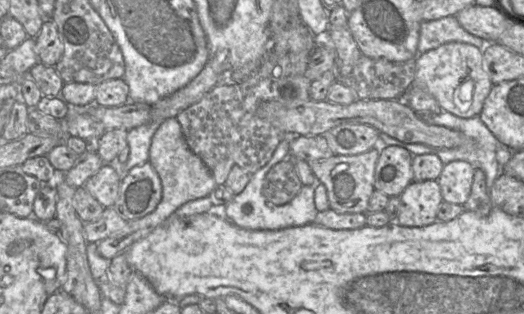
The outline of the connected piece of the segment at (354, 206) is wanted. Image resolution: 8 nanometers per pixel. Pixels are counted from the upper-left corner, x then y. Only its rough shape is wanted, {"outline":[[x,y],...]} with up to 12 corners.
{"outline":[[380,152],[306,161],[329,208],[367,213]]}

